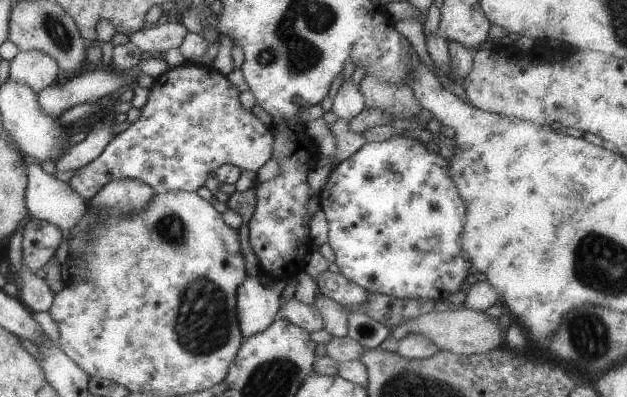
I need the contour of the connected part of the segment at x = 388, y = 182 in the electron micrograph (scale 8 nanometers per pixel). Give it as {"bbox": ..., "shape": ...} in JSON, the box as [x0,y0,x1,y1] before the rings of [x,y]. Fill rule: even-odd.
{"bbox":[319,136,472,302],"shape":[[[397,136],[381,143],[368,142],[361,148],[361,151],[355,152],[350,158],[335,166],[319,194],[321,210],[328,221],[328,244],[336,257],[335,264],[339,267],[340,274],[370,294],[388,295],[395,299],[417,298],[435,302],[445,301],[450,295],[460,290],[460,286],[469,274],[468,269],[472,267],[458,242],[465,225],[465,204],[458,194],[456,185],[449,177],[448,161],[440,154],[429,152],[425,145],[403,136]]]}

